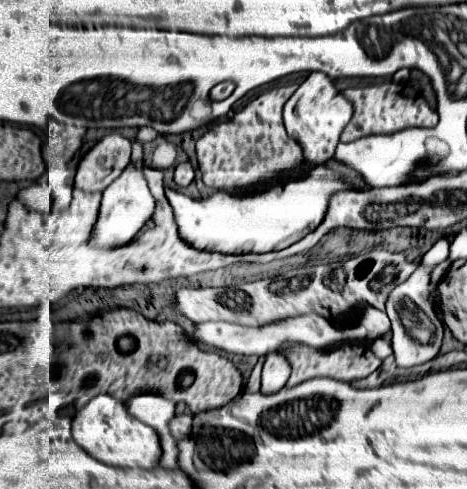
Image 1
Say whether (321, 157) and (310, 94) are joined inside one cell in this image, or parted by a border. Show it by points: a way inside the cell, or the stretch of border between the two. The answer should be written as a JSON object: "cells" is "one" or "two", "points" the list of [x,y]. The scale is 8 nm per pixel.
{"cells":"one","points":[[313,138],[322,121],[308,106]]}

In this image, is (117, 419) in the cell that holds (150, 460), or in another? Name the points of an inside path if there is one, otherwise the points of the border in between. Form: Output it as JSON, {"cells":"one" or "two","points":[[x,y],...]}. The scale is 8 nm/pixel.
{"cells":"one","points":[[123,437]]}

